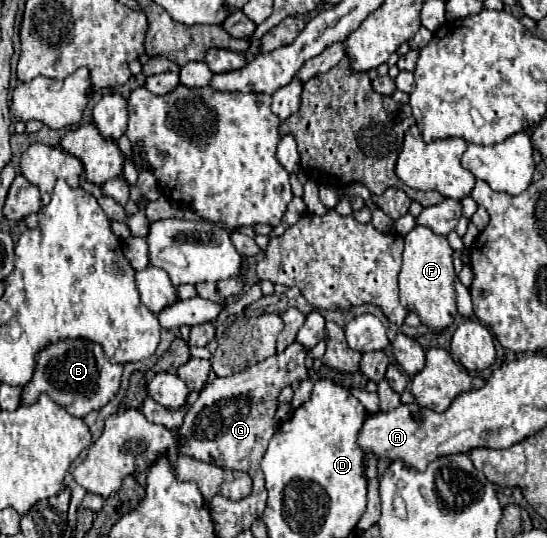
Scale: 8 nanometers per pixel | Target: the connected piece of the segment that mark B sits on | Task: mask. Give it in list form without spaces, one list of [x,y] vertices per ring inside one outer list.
[[[59,340],[55,344],[49,344],[43,352],[39,352],[37,364],[35,364],[35,374],[33,374],[31,382],[27,386],[23,386],[23,404],[33,404],[39,398],[41,392],[47,392],[57,404],[63,404],[63,408],[67,408],[73,416],[83,418],[91,410],[101,410],[117,394],[121,374],[123,374],[123,366],[111,364],[105,358],[103,350],[95,342],[89,342],[89,340]]]

